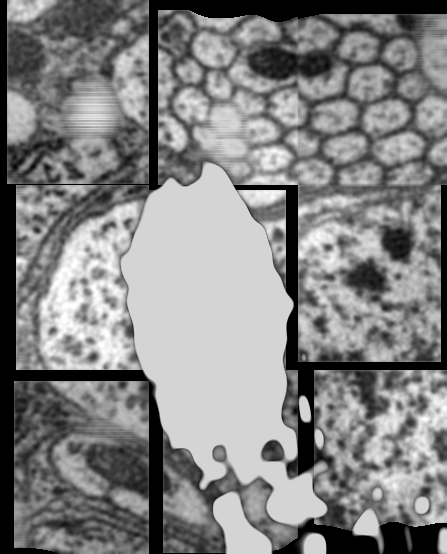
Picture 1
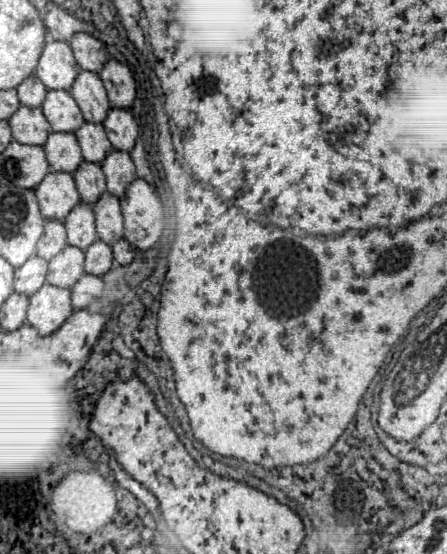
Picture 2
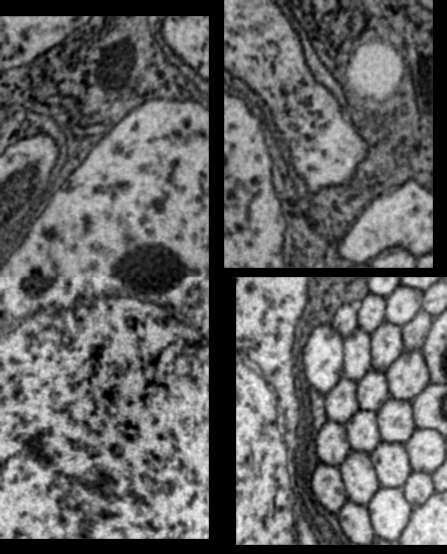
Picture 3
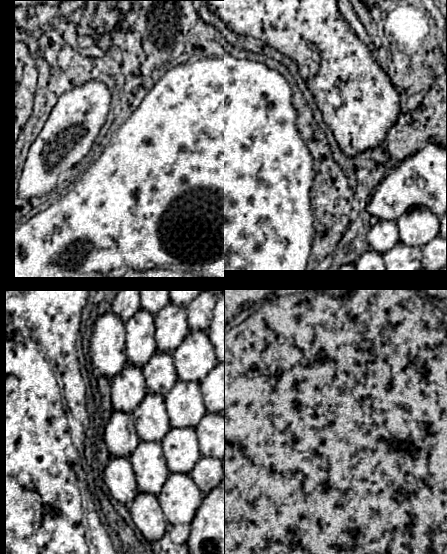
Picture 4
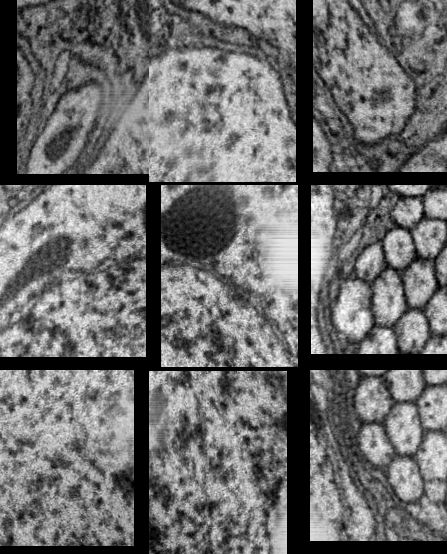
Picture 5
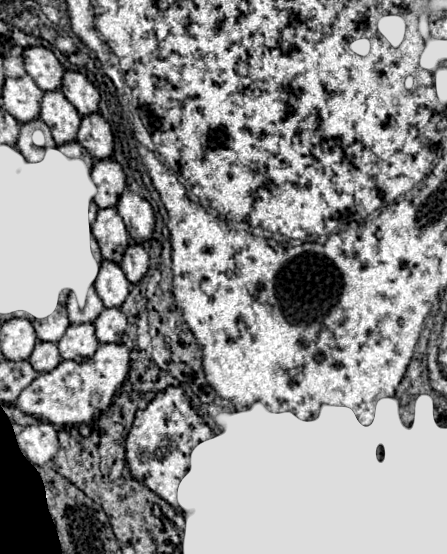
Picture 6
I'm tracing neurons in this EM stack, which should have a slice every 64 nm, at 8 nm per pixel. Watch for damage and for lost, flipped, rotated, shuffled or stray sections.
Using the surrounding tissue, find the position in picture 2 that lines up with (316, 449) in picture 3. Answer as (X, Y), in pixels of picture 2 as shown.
(135, 115)

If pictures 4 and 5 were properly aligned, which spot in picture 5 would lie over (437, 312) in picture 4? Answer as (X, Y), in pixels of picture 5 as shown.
(232, 290)

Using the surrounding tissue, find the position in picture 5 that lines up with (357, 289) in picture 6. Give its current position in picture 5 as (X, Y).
(135, 205)

